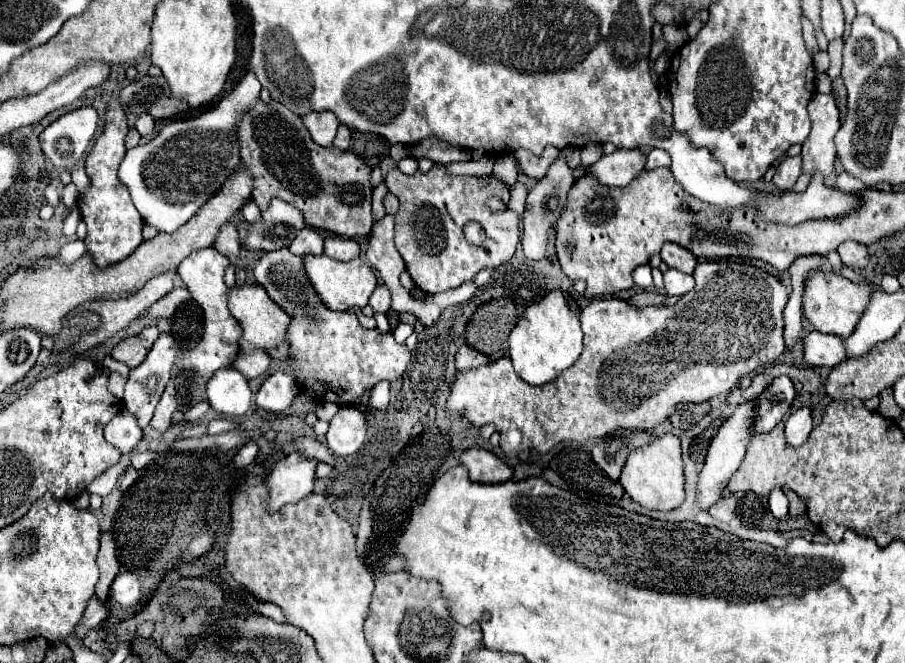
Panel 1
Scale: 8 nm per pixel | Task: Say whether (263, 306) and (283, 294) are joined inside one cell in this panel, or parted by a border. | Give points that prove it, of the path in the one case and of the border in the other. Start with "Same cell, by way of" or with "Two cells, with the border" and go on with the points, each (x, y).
Two cells, with the border (256, 283), (263, 286), (270, 295), (270, 298), (292, 317), (292, 323), (286, 334), (287, 343), (290, 345), (289, 362)

